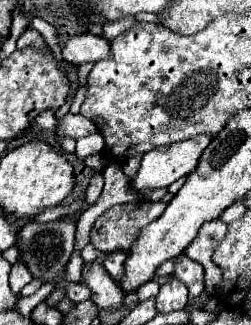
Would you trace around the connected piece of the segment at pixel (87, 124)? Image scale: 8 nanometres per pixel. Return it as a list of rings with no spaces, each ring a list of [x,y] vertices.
[[[67,114],[61,122],[59,122],[59,130],[57,130],[57,138],[59,136],[71,136],[71,138],[83,138],[97,132],[97,126],[93,120],[81,116],[81,114]]]

